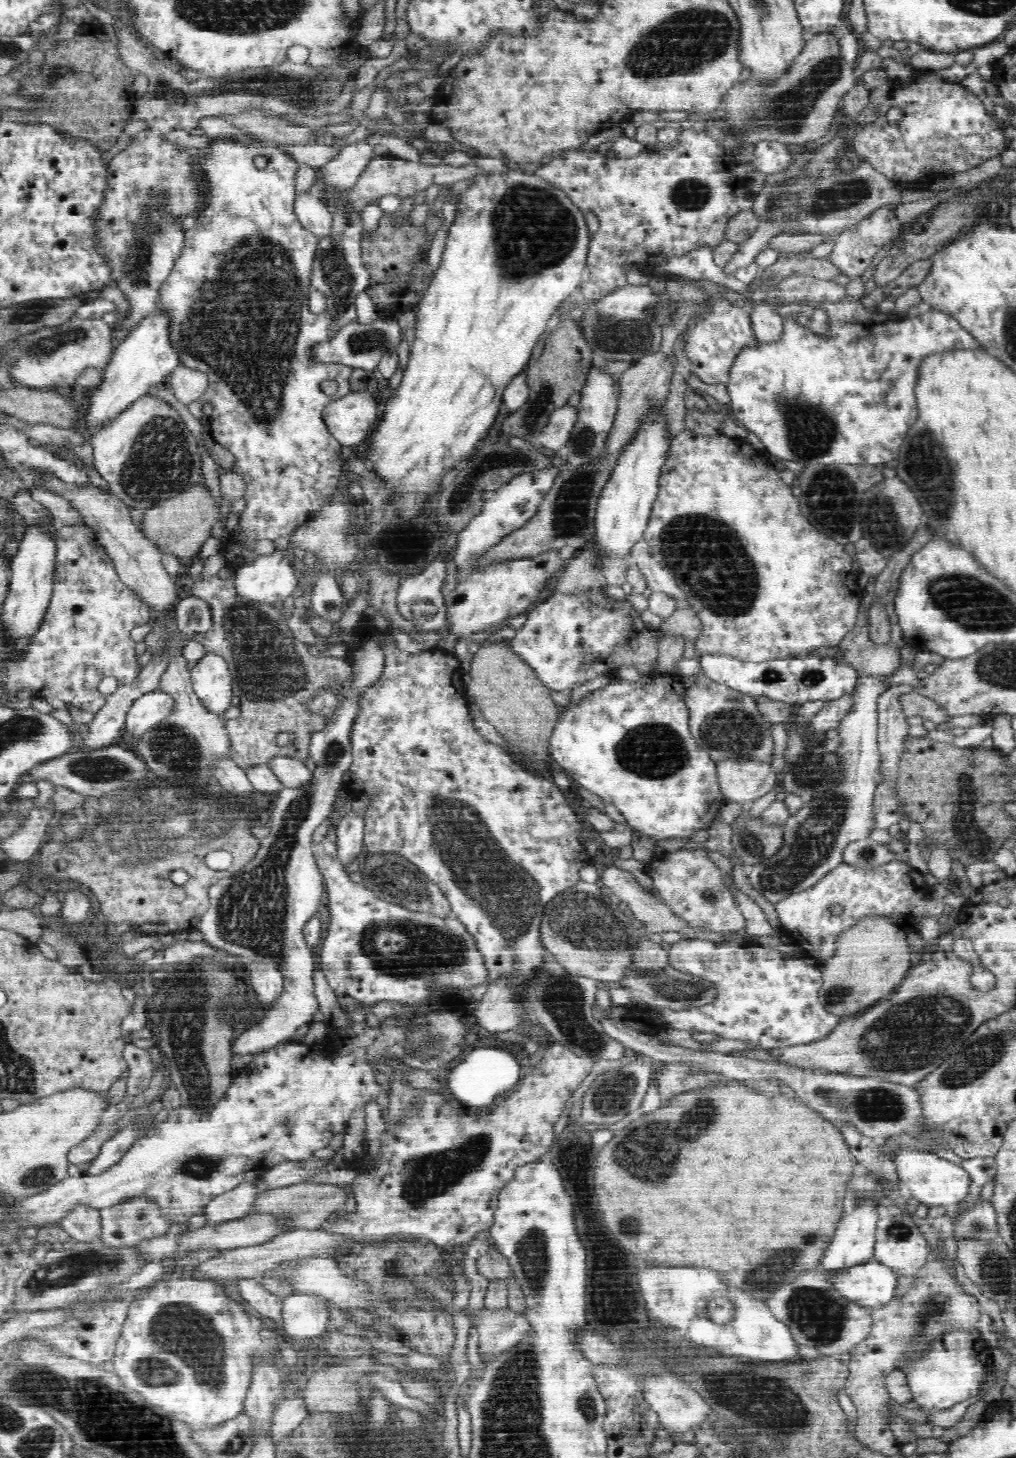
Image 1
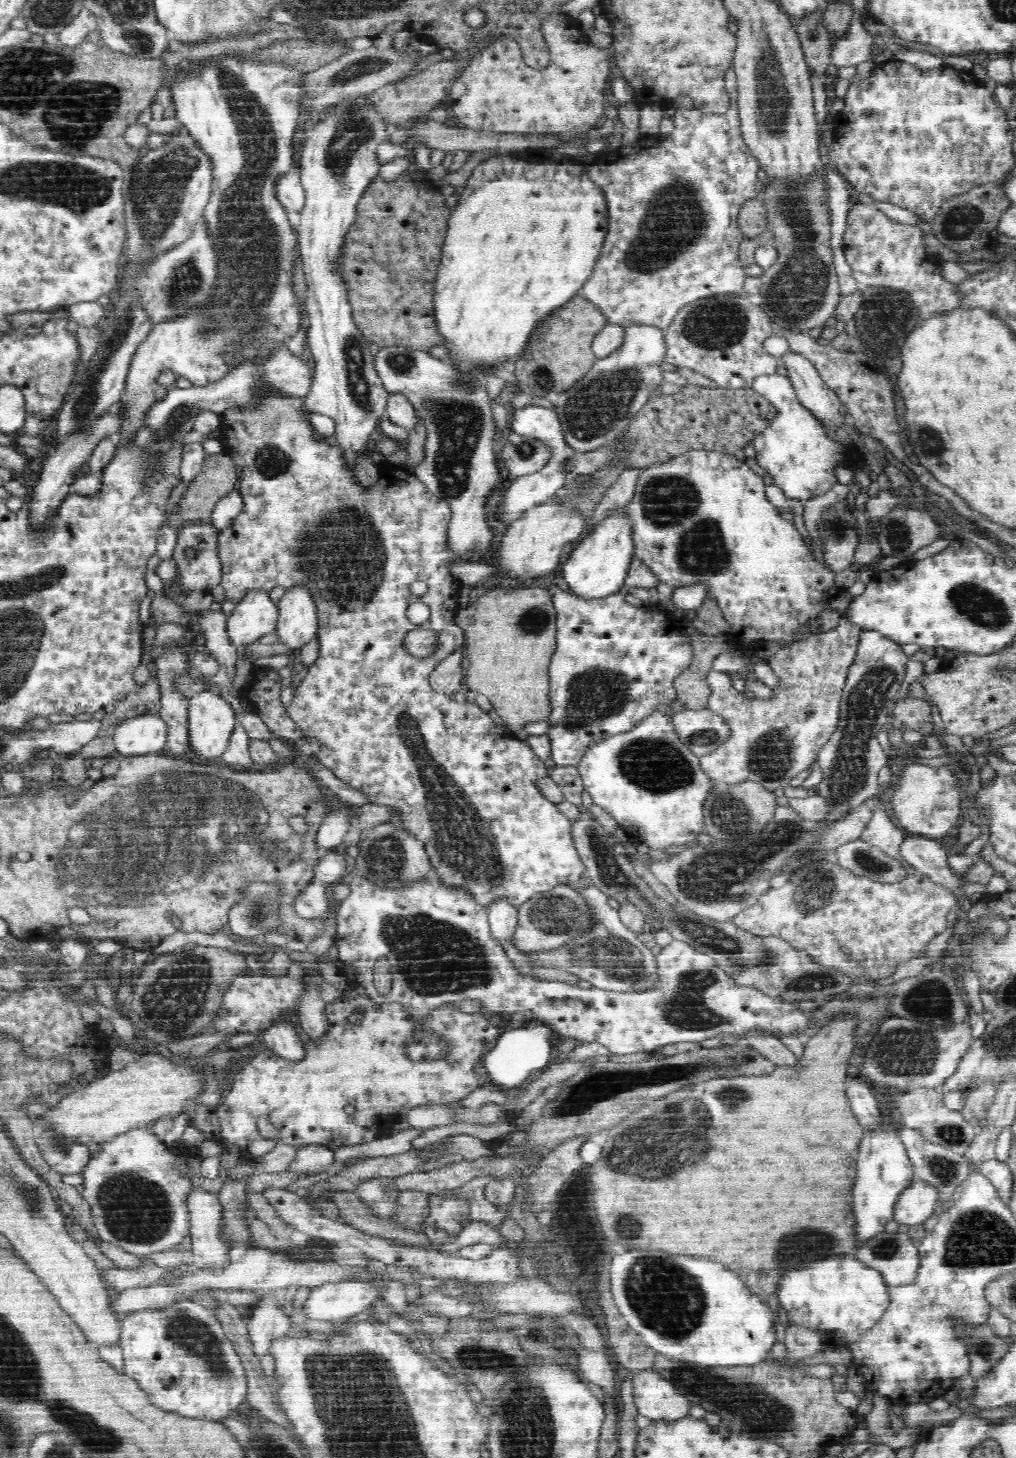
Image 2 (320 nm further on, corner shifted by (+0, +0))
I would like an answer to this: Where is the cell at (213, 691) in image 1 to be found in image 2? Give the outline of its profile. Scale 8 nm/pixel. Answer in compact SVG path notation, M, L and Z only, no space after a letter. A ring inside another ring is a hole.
M201 690L188 700L188 718L192 749L202 760L224 754L237 720L231 703L220 694Z

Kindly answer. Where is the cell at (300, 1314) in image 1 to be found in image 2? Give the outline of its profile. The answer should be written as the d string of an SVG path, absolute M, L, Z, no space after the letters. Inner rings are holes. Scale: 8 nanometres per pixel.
M344 1280L336 1284L324 1284L324 1286L313 1287L308 1301L304 1303L305 1316L319 1321L340 1322L363 1317L368 1308L374 1305L382 1295L379 1294L377 1286L367 1280Z

